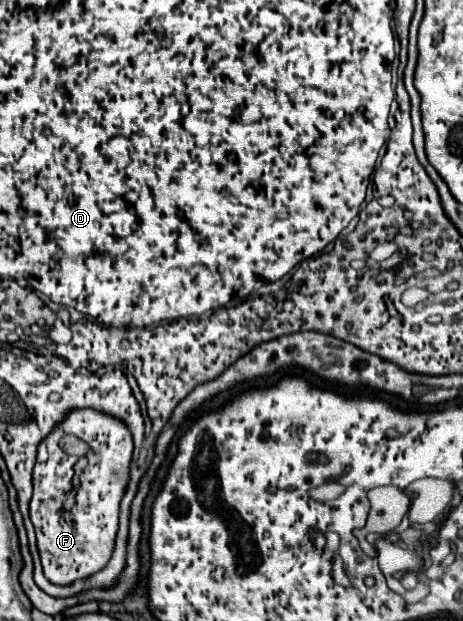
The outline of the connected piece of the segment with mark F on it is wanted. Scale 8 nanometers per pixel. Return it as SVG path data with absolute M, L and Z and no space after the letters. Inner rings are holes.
M72 409L38 445L36 463L32 471L32 501L30 519L36 531L38 553L48 581L56 585L68 585L80 577L88 577L100 571L114 549L114 537L118 529L118 505L128 481L128 465L132 459L132 433L128 425L104 411L96 409ZM62 435L76 435L84 439L92 451L88 453L88 465L80 477L80 489L72 507L70 521L62 519L62 501L66 499L66 477L74 475L76 457L66 455L60 449Z

